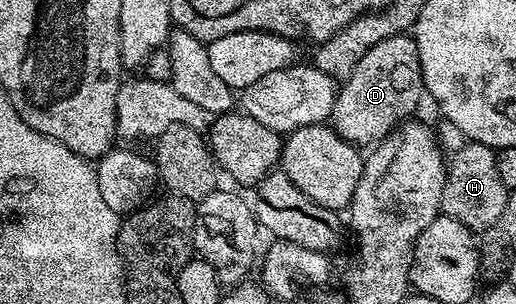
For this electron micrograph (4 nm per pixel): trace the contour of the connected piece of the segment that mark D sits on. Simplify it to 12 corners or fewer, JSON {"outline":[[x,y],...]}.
{"outline":[[416,37],[380,40],[333,105],[333,131],[376,147],[426,93]]}

